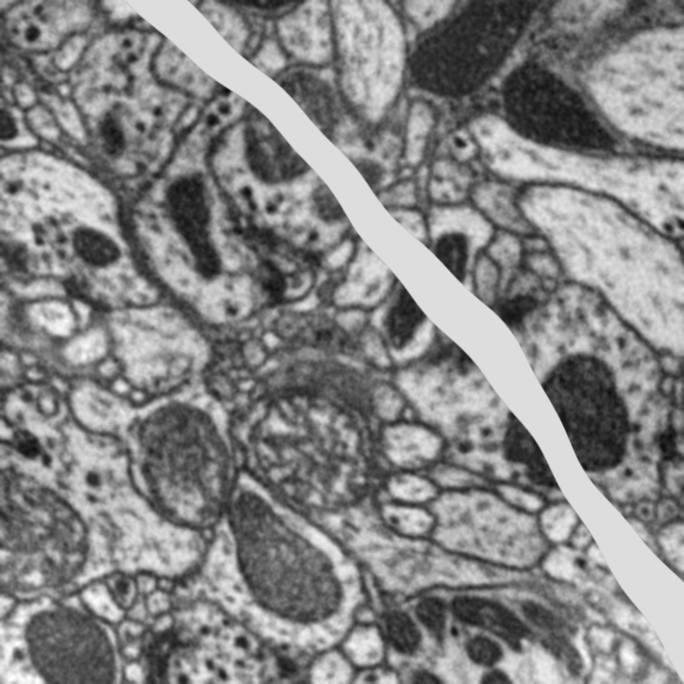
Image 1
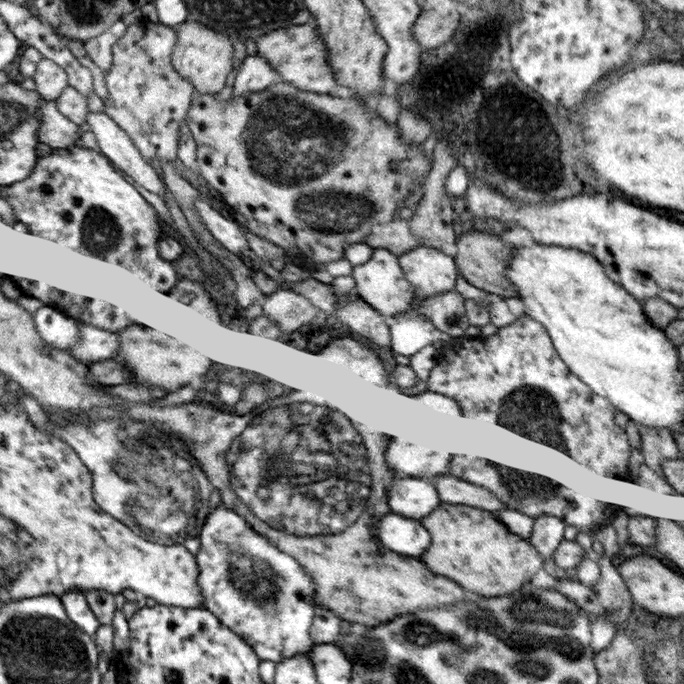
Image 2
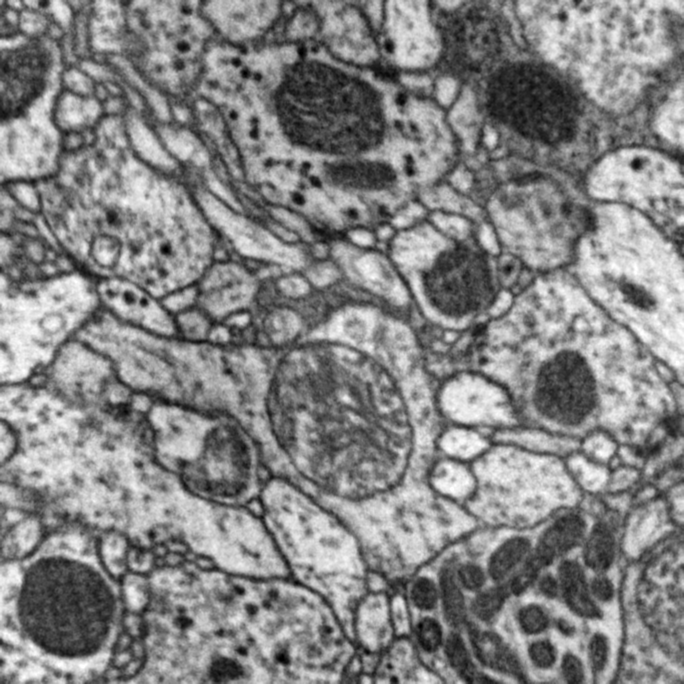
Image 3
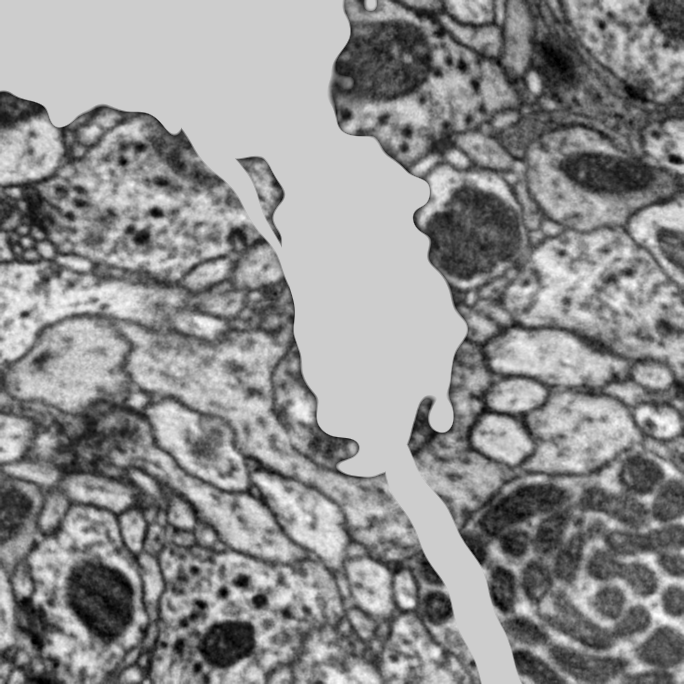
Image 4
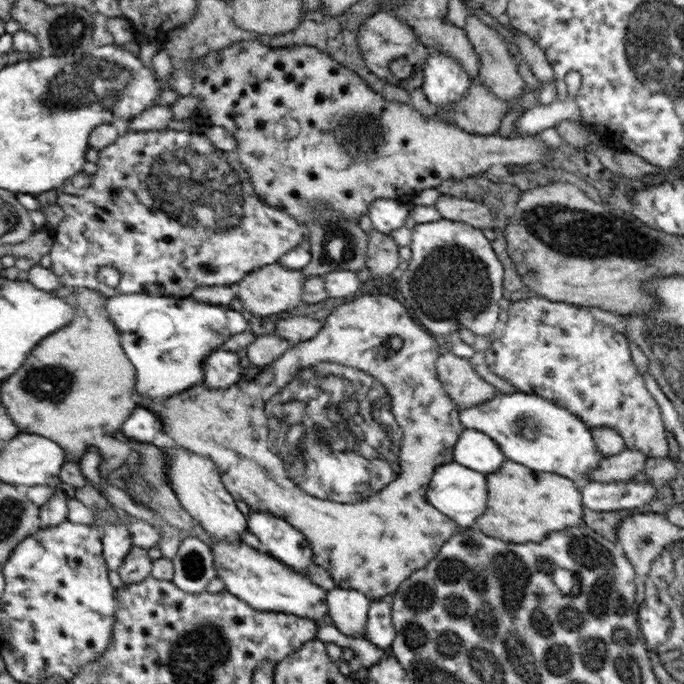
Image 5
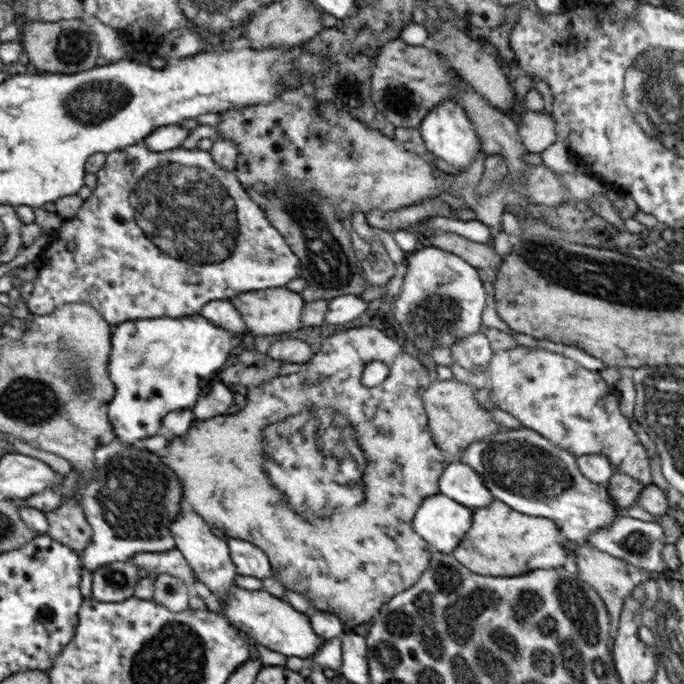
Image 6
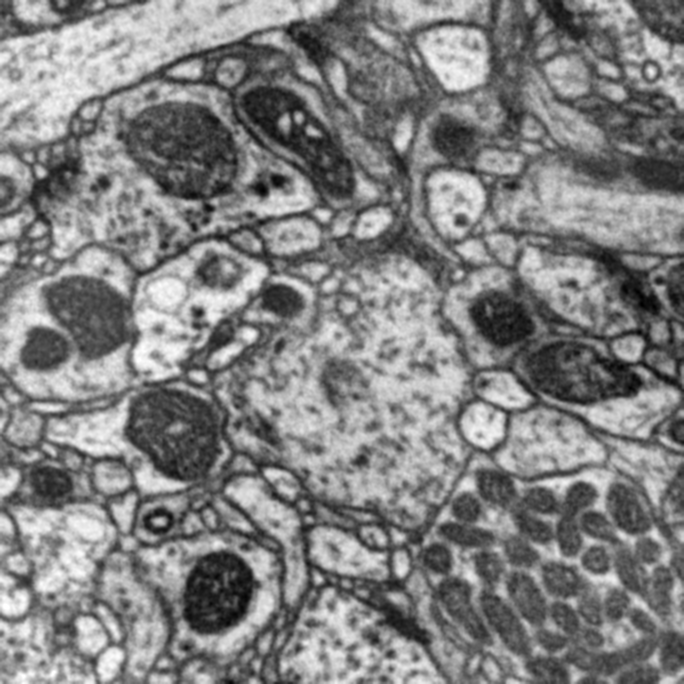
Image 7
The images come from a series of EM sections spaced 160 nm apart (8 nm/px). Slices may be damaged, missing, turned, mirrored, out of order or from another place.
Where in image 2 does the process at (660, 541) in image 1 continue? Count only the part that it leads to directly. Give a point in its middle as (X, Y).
(653, 586)

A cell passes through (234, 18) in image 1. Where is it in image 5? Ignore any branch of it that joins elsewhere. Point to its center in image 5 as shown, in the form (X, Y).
(271, 11)

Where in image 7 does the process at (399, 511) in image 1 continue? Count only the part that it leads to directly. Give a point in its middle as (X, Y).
(484, 425)

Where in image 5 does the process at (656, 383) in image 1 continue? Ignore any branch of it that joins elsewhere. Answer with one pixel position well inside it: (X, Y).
(555, 351)

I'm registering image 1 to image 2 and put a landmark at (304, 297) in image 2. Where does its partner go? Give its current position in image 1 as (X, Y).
(308, 301)

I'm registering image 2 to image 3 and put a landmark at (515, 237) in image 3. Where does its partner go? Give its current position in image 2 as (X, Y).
(493, 276)

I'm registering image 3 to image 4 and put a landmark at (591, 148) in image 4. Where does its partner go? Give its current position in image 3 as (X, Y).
(561, 189)

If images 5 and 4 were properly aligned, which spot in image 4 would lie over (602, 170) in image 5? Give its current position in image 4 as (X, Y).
(632, 122)

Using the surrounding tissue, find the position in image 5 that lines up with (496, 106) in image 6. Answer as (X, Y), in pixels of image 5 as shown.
(505, 73)

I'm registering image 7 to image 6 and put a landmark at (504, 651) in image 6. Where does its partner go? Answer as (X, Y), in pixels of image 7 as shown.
(550, 548)

